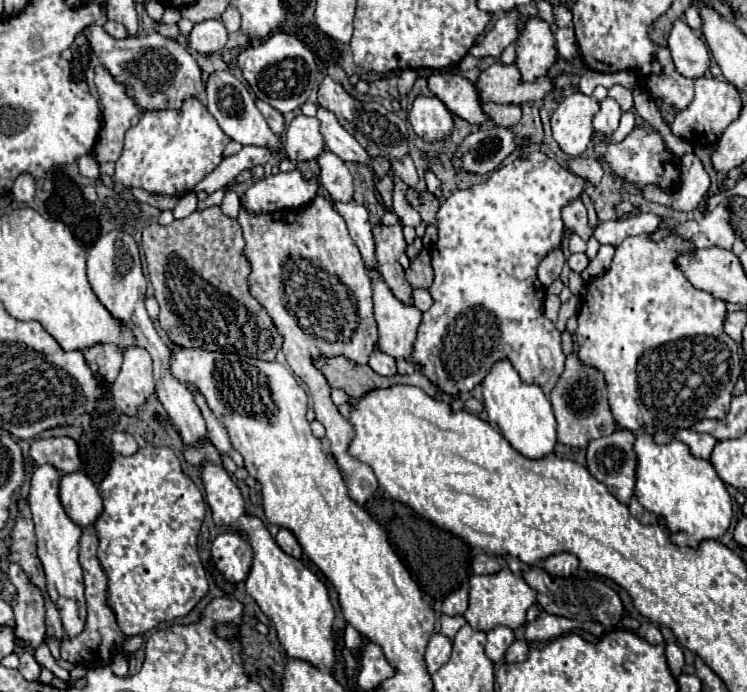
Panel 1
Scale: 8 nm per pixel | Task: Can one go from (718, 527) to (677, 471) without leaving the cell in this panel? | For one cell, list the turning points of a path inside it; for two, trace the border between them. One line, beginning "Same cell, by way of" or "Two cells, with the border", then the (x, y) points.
Same cell, by way of (713, 533), (702, 524)

